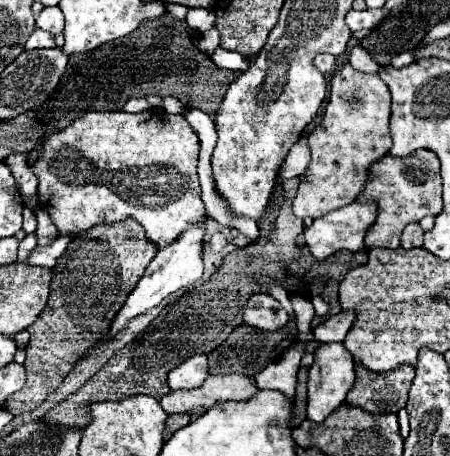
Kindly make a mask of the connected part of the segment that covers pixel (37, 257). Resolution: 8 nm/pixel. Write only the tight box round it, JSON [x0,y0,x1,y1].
[29,233,73,269]

